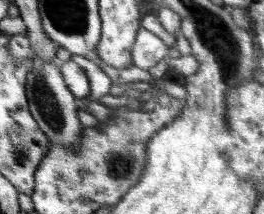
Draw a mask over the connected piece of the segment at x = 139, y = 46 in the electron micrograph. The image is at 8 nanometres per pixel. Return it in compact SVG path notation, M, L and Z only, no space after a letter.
M139 29L137 41L131 49L133 64L139 69L148 71L159 60L166 59L168 51L172 47L176 47L176 44L167 46L157 36L148 34L145 29Z

